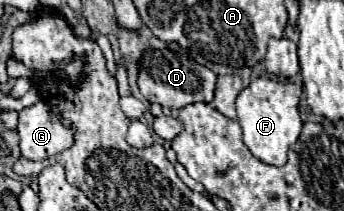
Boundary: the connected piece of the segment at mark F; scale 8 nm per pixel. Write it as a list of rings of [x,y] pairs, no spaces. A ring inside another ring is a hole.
[[[267,77],[251,81],[251,85],[239,93],[237,121],[243,129],[243,143],[259,161],[275,167],[287,163],[287,151],[299,139],[303,127],[297,111],[299,97],[301,97],[301,85]]]

